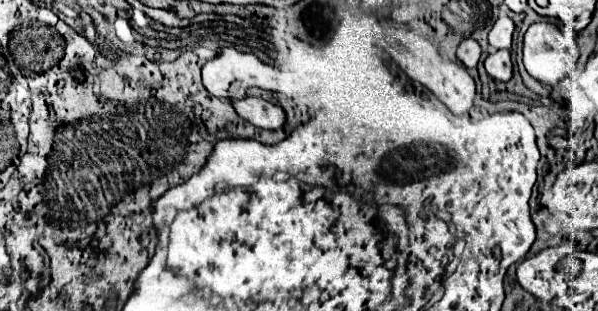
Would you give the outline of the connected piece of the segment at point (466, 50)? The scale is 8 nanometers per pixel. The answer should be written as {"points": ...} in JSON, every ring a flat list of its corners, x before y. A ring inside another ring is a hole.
{"points":[[472,37,462,39,460,45,458,45,458,59,460,59,466,67,476,67,476,63,478,63,478,59,480,59,480,53,482,53,482,49,480,49,480,45,478,45]]}

